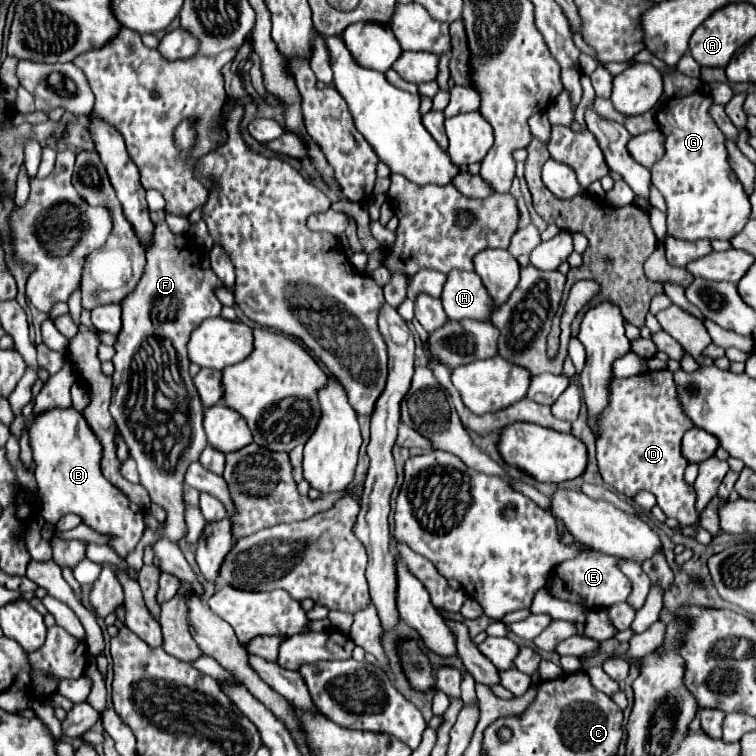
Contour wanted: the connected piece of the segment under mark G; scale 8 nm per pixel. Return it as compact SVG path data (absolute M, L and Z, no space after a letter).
M695 91L689 95L675 95L671 97L663 109L657 111L657 123L661 133L665 135L665 155L651 167L651 181L661 191L667 203L667 233L671 237L695 241L695 239L729 240L737 235L751 213L751 205L747 201L747 195L743 193L743 187L739 179L735 179L735 173L731 171L727 163L727 147L725 147L725 135L713 121L709 109L713 105L711 95Z

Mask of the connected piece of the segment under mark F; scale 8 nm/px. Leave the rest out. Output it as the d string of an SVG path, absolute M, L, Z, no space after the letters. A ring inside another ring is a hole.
M165 221L155 225L155 231L151 233L149 245L147 245L147 265L145 273L139 279L135 291L123 299L121 311L123 311L123 327L117 335L115 343L115 373L113 373L113 397L111 397L111 415L117 423L117 429L121 431L121 437L125 439L131 457L137 463L141 485L149 491L149 497L153 503L161 505L167 513L165 525L163 525L163 537L171 539L173 543L179 543L187 535L187 523L185 523L185 499L183 499L183 473L187 467L195 461L199 461L199 455L203 447L207 447L205 431L203 431L203 405L199 401L199 395L195 391L195 385L189 377L189 359L187 359L187 341L191 331L201 325L209 317L221 315L221 301L215 295L215 289L223 287L219 283L219 277L211 271L211 267L201 265L201 249L195 247L195 243L187 235L175 235ZM155 393L161 393L161 399L169 399L167 409L155 409L145 407L153 405Z

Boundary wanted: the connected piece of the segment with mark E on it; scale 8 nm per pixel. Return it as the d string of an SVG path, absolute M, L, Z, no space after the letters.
M581 553L571 561L563 561L551 575L551 589L549 593L557 599L581 603L589 609L597 607L611 607L613 603L627 601L631 595L631 581L617 569L617 557L609 557L603 553Z

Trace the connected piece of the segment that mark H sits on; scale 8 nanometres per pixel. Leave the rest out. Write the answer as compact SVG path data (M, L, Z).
M451 271L443 285L441 303L449 319L479 319L487 321L491 299L473 271Z

